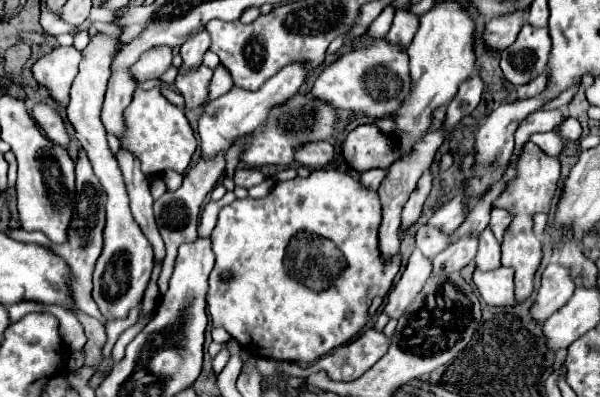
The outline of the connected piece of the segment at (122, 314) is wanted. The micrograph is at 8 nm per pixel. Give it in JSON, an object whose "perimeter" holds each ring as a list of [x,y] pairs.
{"perimeter":[[[98,32],[90,38],[90,44],[82,50],[82,62],[80,62],[80,72],[72,82],[70,90],[70,104],[68,104],[68,120],[76,130],[76,138],[80,140],[82,148],[88,154],[88,160],[92,162],[94,174],[104,186],[108,194],[108,220],[104,228],[104,250],[96,262],[94,276],[92,276],[92,298],[98,304],[102,316],[106,320],[118,320],[126,318],[130,308],[138,306],[142,300],[142,294],[148,286],[152,268],[154,268],[154,256],[152,256],[152,246],[144,238],[140,226],[136,226],[130,210],[128,210],[128,194],[126,186],[118,168],[116,158],[110,154],[108,142],[106,142],[106,130],[100,120],[100,110],[102,110],[102,100],[106,92],[106,84],[110,78],[110,64],[120,48],[120,40],[116,36]]]}

